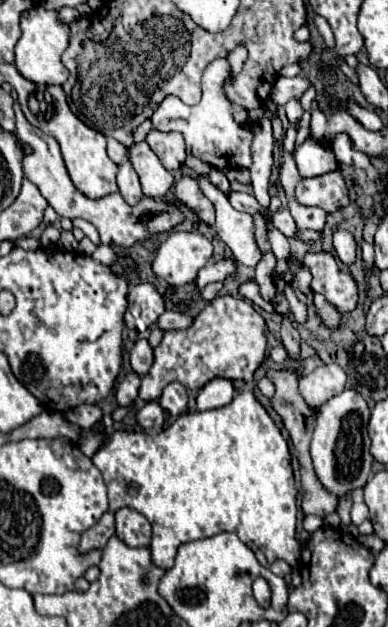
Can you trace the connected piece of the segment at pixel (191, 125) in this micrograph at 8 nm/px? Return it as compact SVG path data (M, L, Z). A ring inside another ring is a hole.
M225 58L213 60L209 66L209 74L203 74L203 100L195 106L183 104L177 96L167 96L151 116L153 128L161 132L181 132L187 144L187 152L201 158L203 162L215 168L249 168L251 166L251 140L255 136L255 128L239 126L231 116L231 102L225 96L225 80L229 78L229 62Z

